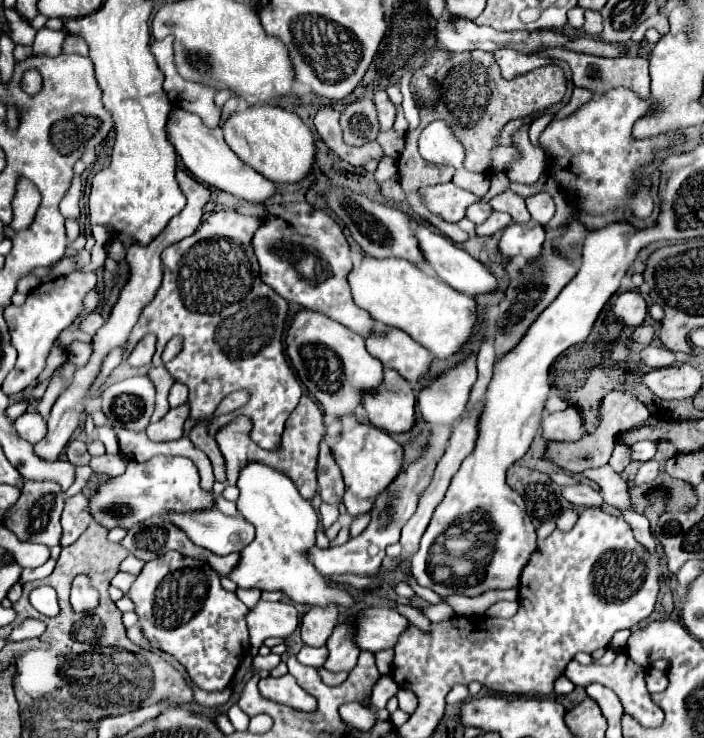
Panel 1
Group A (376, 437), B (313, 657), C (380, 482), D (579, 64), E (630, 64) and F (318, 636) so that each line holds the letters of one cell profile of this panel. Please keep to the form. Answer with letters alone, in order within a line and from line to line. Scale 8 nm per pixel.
A C
B
D E
F

